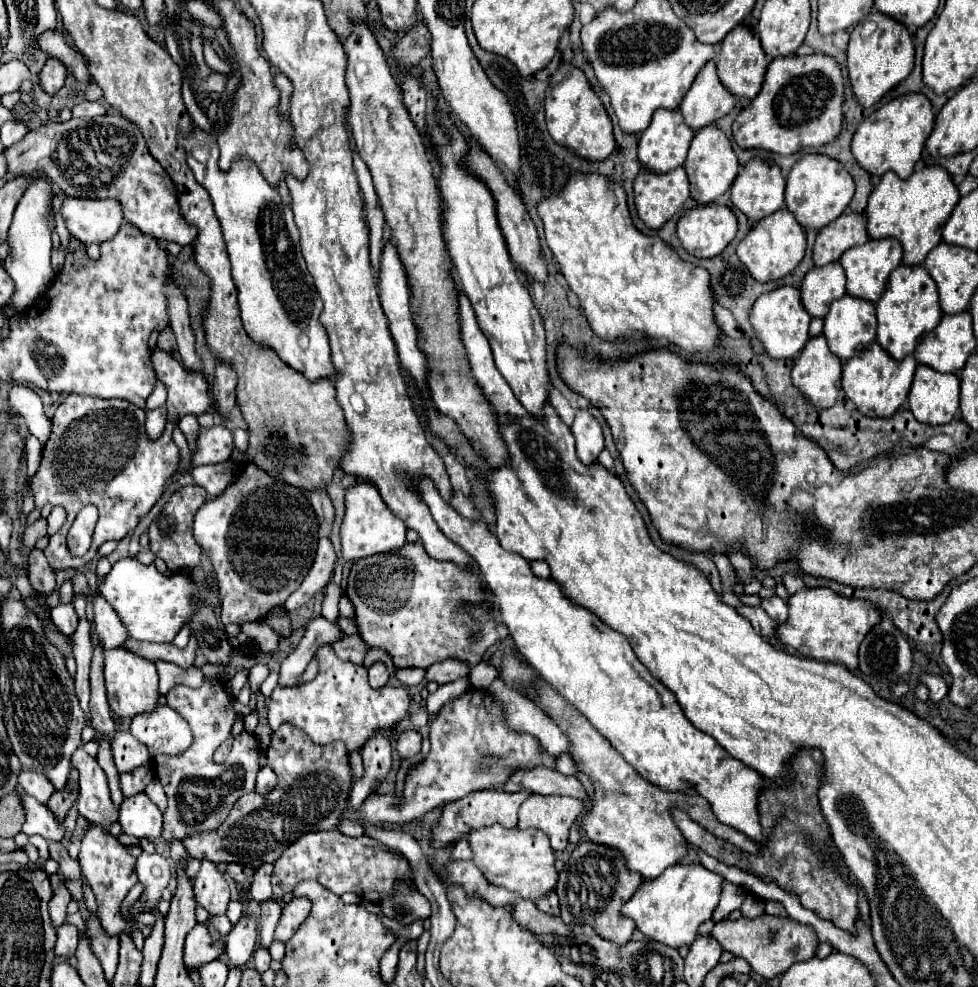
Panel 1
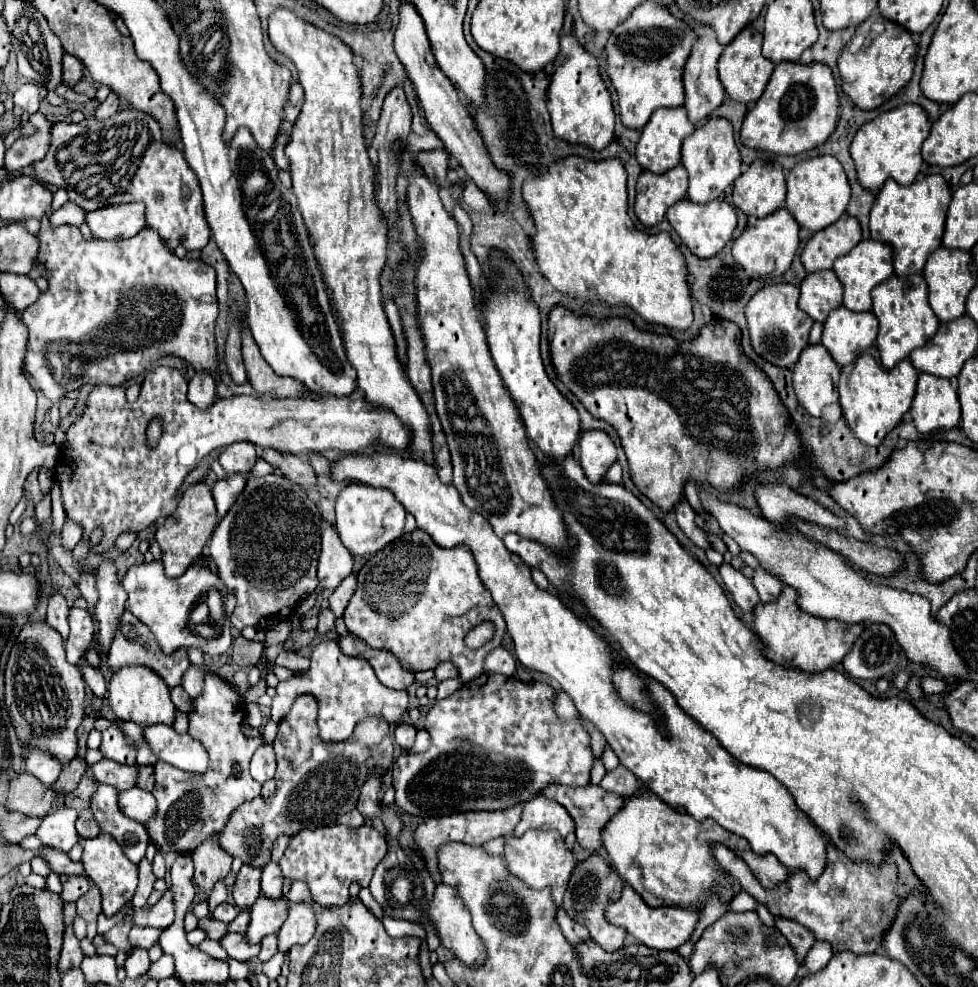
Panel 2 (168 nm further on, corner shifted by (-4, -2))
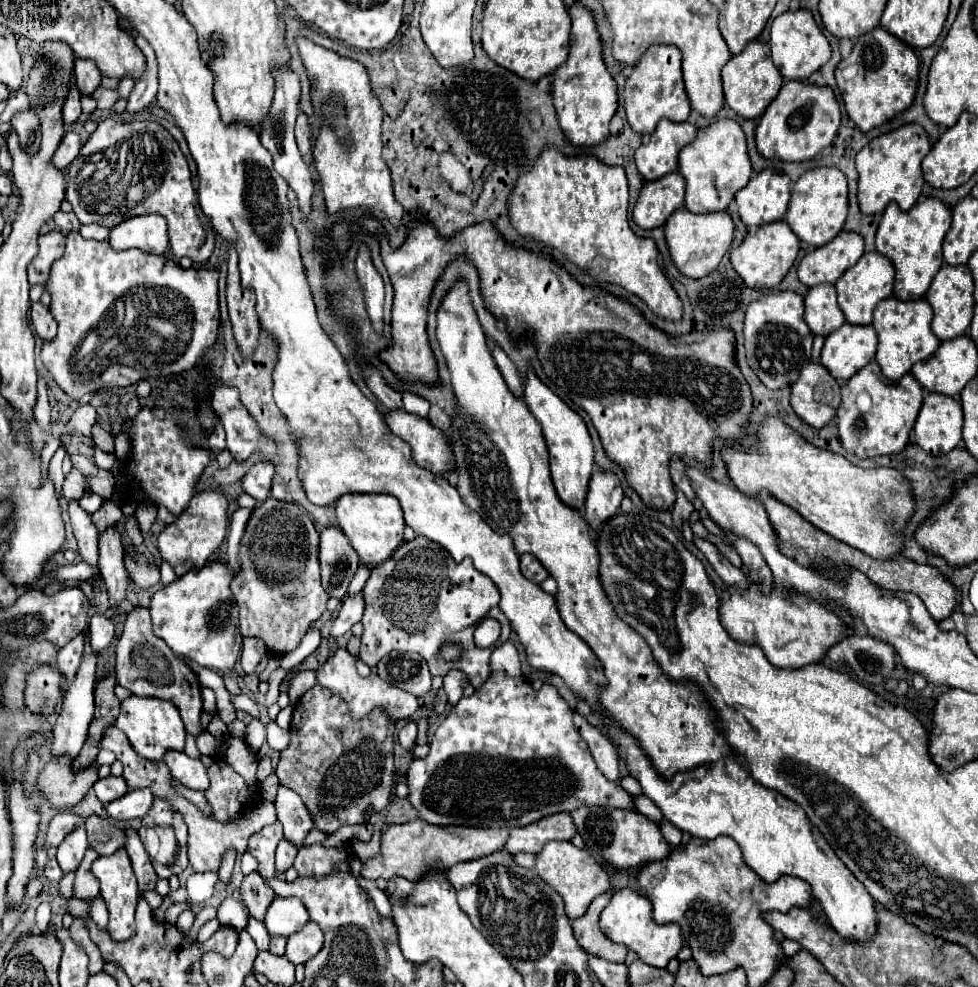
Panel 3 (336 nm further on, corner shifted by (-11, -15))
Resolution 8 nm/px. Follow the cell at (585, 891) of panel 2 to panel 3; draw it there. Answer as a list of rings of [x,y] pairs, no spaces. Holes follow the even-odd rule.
[[[609,893],[593,899],[587,913],[573,921],[573,933],[575,933],[577,943],[589,955],[599,955],[601,959],[607,959],[611,963],[623,963],[627,955],[627,947],[611,943],[599,929],[599,915],[605,909],[605,905],[609,903],[609,899],[611,899]]]

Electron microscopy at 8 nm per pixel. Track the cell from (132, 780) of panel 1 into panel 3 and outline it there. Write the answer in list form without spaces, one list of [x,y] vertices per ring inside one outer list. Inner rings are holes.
[[[105,777],[105,779],[97,779],[93,785],[95,795],[99,797],[99,801],[103,803],[111,803],[113,799],[119,799],[127,793],[127,783],[123,781],[123,777]]]

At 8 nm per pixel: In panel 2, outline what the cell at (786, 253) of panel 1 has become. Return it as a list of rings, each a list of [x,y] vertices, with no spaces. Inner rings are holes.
[[[780,208],[774,214],[752,220],[750,226],[742,232],[742,236],[736,238],[736,242],[732,246],[732,256],[740,266],[744,266],[746,274],[752,278],[782,276],[790,268],[790,264],[798,252],[798,246],[800,246],[798,230],[800,230],[800,226],[792,218],[792,214],[788,214],[786,208]]]

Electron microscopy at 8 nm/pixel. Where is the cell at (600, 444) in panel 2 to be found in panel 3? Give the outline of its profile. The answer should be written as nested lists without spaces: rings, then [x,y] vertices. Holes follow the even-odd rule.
[[[597,471],[591,477],[589,491],[587,491],[587,501],[585,501],[585,521],[589,527],[599,531],[611,515],[619,513],[623,499],[623,489],[619,485],[619,479],[613,473]]]

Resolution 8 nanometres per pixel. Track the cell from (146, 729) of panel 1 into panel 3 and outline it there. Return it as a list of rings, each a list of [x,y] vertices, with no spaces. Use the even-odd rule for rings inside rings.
[[[169,751],[165,755],[165,763],[171,769],[173,779],[185,785],[187,789],[205,791],[209,787],[207,769],[199,759],[191,759],[189,755],[179,753],[179,751]]]

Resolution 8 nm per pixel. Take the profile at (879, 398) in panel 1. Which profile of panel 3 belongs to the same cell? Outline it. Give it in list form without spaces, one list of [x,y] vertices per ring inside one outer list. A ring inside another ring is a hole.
[[[871,361],[841,387],[841,407],[837,411],[839,441],[849,453],[861,459],[901,453],[909,443],[909,435],[919,415],[921,403],[923,389],[911,373],[903,375],[897,381],[885,381],[881,377],[879,365]],[[861,397],[865,397],[867,401],[861,403]]]

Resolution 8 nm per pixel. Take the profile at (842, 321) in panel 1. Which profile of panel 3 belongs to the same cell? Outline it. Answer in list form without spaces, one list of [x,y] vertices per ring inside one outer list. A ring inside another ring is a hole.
[[[845,323],[825,337],[821,365],[839,381],[851,379],[861,367],[873,361],[877,349],[877,331],[873,325]]]

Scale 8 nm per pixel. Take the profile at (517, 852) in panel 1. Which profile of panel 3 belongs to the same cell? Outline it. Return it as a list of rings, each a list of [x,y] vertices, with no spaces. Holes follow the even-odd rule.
[[[551,841],[543,847],[541,853],[537,853],[537,863],[535,863],[535,871],[539,873],[539,877],[551,885],[565,901],[565,913],[569,919],[577,919],[579,915],[583,915],[583,911],[587,911],[589,903],[603,895],[603,893],[611,893],[613,891],[613,881],[609,877],[609,873],[605,871],[603,859],[593,857],[587,849],[577,849],[571,841]]]

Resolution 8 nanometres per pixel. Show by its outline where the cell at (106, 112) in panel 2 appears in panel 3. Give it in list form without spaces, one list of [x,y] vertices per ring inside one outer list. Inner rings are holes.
[[[141,35],[135,37],[135,45],[145,55],[145,71],[143,71],[141,79],[135,81],[135,87],[133,87],[131,95],[129,95],[129,103],[127,103],[127,111],[129,113],[137,113],[137,111],[145,109],[155,99],[155,95],[157,95],[157,63],[155,63],[155,51],[151,51],[151,45]]]

